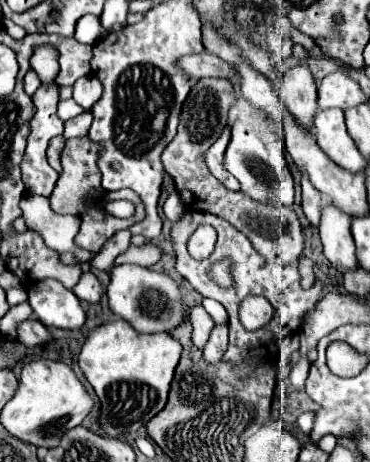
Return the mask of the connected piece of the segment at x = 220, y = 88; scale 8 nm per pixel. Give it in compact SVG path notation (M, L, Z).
M214 77L200 79L192 87L188 99L184 101L176 137L168 143L168 147L162 153L164 171L174 179L176 189L182 201L186 201L184 205L188 209L192 211L200 209L226 219L230 225L234 225L240 233L244 233L250 239L252 247L262 255L264 261L298 265L304 253L304 235L294 209L262 205L248 199L248 195L244 195L242 191L236 193L228 191L216 177L210 175L210 171L202 161L204 151L222 135L228 119L228 109L232 103L234 103L234 89L228 79L214 79Z

